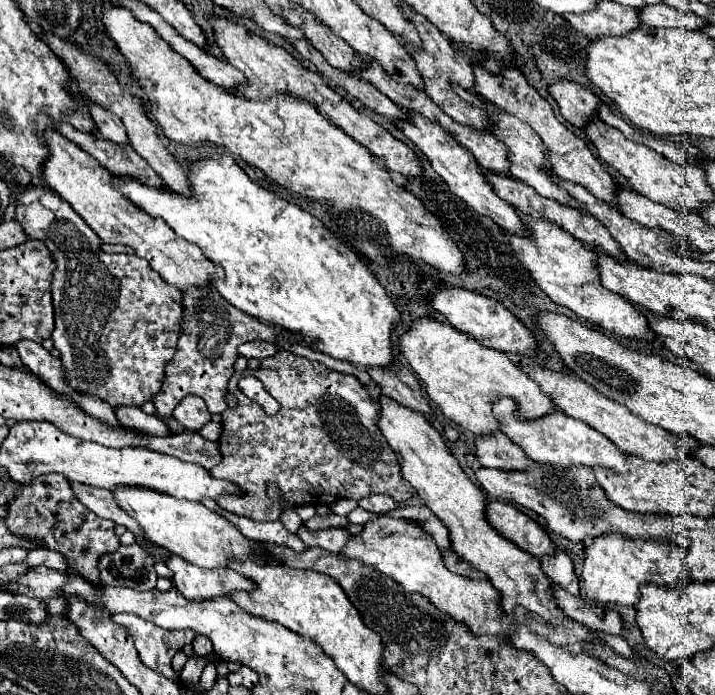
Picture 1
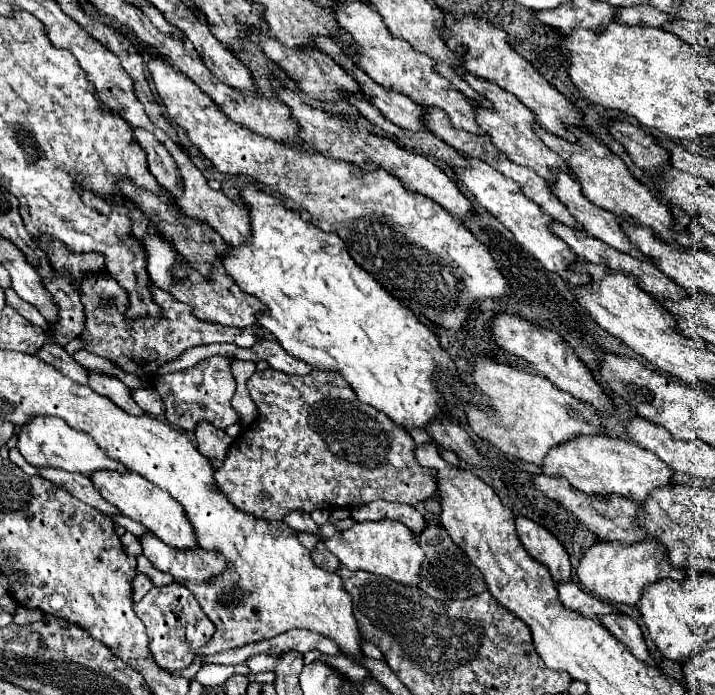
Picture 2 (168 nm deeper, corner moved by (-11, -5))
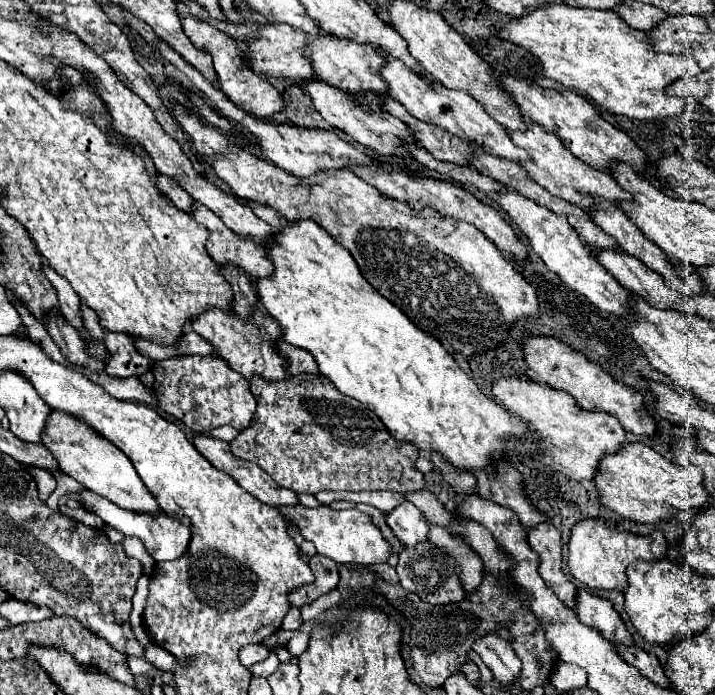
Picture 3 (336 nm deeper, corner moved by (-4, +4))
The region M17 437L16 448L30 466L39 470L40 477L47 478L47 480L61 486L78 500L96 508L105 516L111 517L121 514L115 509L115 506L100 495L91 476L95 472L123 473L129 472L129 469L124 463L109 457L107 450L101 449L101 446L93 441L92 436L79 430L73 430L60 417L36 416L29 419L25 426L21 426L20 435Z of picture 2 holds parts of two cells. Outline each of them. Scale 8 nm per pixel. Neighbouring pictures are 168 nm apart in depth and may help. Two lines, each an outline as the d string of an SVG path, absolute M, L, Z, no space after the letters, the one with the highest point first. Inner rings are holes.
M36 416L29 419L25 426L21 426L20 435L17 437L16 448L24 456L26 462L38 470L51 467L66 472L83 474L87 478L91 478L95 472L101 471L129 472L124 463L109 457L107 450L101 449L101 446L93 441L92 436L79 430L73 430L60 417Z
M48 467L39 470L39 475L61 486L64 490L67 490L68 493L78 498L78 500L81 500L84 504L88 504L88 506L96 508L96 510L105 516L111 517L116 516L116 514L121 514L120 511L115 509L115 506L100 495L91 478L87 478L83 474Z

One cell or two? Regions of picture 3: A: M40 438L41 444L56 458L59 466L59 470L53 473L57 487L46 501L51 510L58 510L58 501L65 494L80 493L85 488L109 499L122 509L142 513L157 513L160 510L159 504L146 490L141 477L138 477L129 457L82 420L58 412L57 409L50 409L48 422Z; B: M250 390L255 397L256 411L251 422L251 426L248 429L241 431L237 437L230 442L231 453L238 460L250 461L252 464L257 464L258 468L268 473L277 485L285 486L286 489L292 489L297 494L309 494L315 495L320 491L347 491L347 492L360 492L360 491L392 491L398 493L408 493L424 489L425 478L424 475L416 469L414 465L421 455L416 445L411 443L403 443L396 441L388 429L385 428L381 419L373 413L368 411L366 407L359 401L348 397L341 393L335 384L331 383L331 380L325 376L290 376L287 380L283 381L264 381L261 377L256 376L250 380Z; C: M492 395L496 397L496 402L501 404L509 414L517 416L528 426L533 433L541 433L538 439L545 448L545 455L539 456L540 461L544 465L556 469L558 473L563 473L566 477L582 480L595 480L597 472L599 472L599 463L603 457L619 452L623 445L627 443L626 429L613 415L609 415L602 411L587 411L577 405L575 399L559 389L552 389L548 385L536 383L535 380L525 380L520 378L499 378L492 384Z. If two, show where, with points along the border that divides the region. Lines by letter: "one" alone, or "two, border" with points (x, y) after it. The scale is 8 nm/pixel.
A: two, border (59, 470), (71, 476), (84, 488)
B: one
C: one

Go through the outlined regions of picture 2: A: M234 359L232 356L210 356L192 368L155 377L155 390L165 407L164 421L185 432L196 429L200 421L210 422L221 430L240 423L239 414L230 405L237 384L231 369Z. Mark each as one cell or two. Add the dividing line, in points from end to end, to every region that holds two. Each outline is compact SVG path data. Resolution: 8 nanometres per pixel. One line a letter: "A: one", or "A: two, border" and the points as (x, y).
A: one

